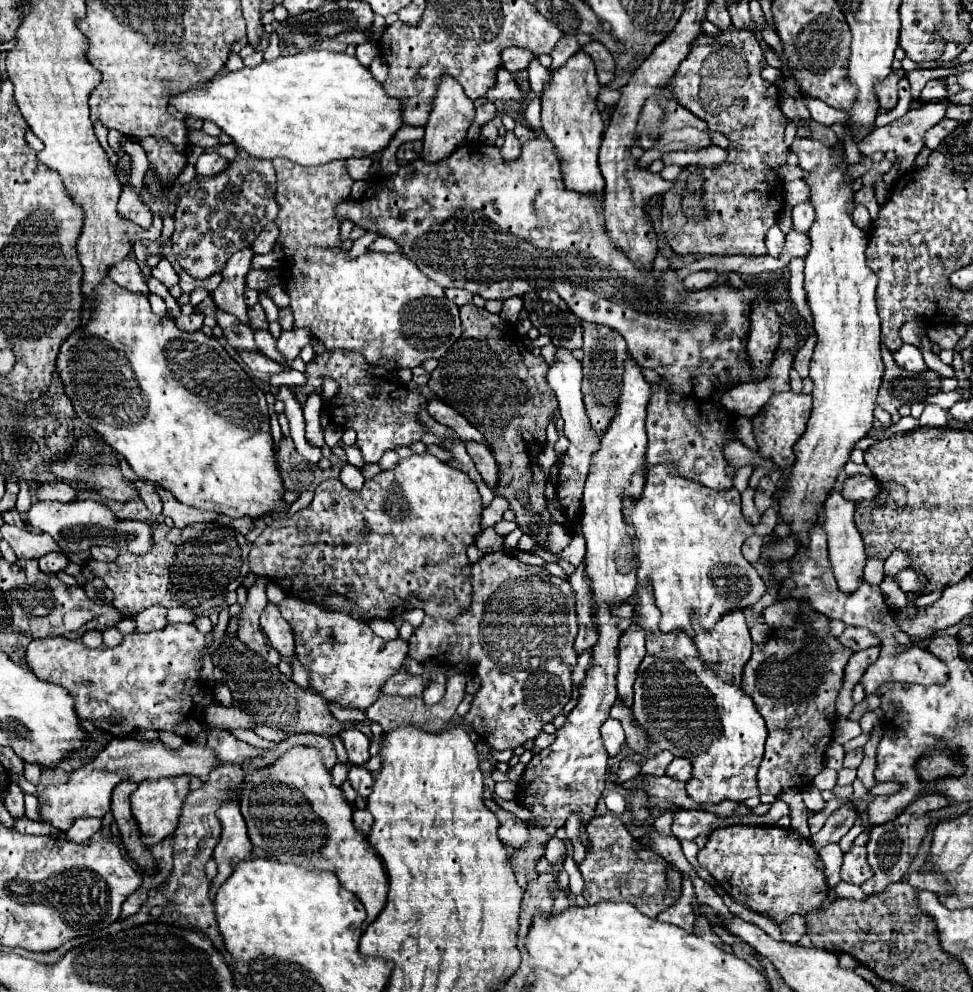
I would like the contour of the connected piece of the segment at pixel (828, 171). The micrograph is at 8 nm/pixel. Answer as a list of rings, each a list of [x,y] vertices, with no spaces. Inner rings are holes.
[[[795,139],[791,147],[799,157],[799,167],[805,169],[809,175],[803,177],[803,181],[809,185],[809,203],[815,209],[815,221],[811,229],[807,231],[807,237],[811,239],[811,249],[805,257],[805,293],[807,303],[811,307],[813,315],[813,327],[817,333],[817,345],[811,359],[811,373],[809,377],[815,383],[813,389],[813,411],[807,421],[807,429],[803,437],[795,443],[795,455],[797,461],[789,475],[789,487],[785,495],[779,501],[779,515],[783,521],[791,525],[793,535],[797,535],[799,543],[807,545],[807,529],[815,523],[819,505],[825,503],[827,491],[833,487],[837,475],[841,473],[843,465],[849,459],[849,453],[853,445],[867,435],[867,431],[873,427],[873,409],[875,409],[875,397],[881,385],[883,377],[883,361],[881,361],[881,339],[879,339],[879,315],[875,307],[875,287],[877,277],[871,273],[867,261],[865,261],[865,249],[867,249],[867,235],[863,229],[859,229],[853,221],[853,215],[849,213],[849,205],[855,199],[853,179],[847,177],[849,173],[849,161],[845,153],[837,153],[831,147],[827,149],[821,141],[813,139]],[[835,155],[839,155],[839,165],[835,165]]]

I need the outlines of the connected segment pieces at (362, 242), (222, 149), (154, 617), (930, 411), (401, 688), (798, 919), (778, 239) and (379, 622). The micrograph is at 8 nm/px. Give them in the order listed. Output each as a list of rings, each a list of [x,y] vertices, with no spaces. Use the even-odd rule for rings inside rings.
[[[365,233],[361,239],[357,239],[349,251],[349,255],[363,255],[363,251],[367,251],[367,247],[377,239],[377,233]]]
[[[231,143],[231,145],[219,145],[214,148],[205,149],[204,152],[216,152],[221,155],[221,157],[229,159],[229,161],[233,161],[233,159],[235,159],[235,155],[237,155],[237,147]]]
[[[147,607],[145,611],[141,611],[137,617],[135,617],[135,623],[137,623],[137,633],[149,633],[149,631],[155,631],[155,629],[163,629],[167,625],[165,621],[165,615],[167,615],[167,609],[165,607]]]
[[[925,407],[919,421],[929,427],[947,427],[947,411],[941,407]]]
[[[399,671],[387,683],[383,683],[381,693],[385,693],[385,695],[401,695],[401,697],[421,697],[427,685],[423,683],[423,679],[419,675]]]
[[[791,915],[789,919],[785,919],[785,921],[781,921],[781,923],[777,923],[777,921],[771,919],[771,917],[767,917],[767,919],[773,921],[773,923],[779,927],[783,939],[789,941],[789,943],[797,943],[799,937],[805,933],[805,921],[803,921],[801,915]]]
[[[777,223],[767,231],[767,235],[765,235],[765,245],[767,245],[771,257],[779,257],[779,253],[783,251],[783,247],[785,247],[785,235],[781,233],[781,229],[779,229]]]
[[[375,619],[369,624],[372,631],[385,640],[396,639],[399,631],[396,626],[389,620]]]

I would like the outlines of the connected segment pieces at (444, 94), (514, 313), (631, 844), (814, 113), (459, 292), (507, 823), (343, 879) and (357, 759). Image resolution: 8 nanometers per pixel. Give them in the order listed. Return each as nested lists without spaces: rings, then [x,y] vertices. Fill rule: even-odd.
[[[443,75],[433,99],[433,107],[429,113],[429,121],[425,125],[425,139],[423,139],[423,159],[443,159],[443,155],[449,155],[451,151],[455,151],[455,147],[465,143],[465,135],[467,135],[467,127],[471,125],[475,117],[475,105],[473,101],[465,95],[463,87],[459,87],[459,83],[451,77],[451,75]]]
[[[511,297],[511,299],[503,301],[503,309],[501,309],[501,313],[499,313],[499,315],[501,315],[507,323],[515,325],[515,323],[517,323],[517,317],[519,317],[521,307],[523,307],[521,297]]]
[[[599,815],[587,823],[585,831],[589,835],[589,851],[587,857],[579,863],[579,871],[585,881],[583,897],[589,905],[597,903],[597,899],[627,901],[647,917],[657,917],[679,899],[681,873],[677,871],[677,867],[643,847],[627,831],[617,815]]]
[[[801,95],[801,99],[805,101],[811,117],[817,121],[817,123],[823,123],[823,125],[833,125],[833,123],[843,123],[843,111],[837,111],[833,107],[829,107],[827,103],[819,101],[819,99],[811,99],[811,97],[805,97]]]
[[[445,289],[445,297],[447,299],[451,299],[455,305],[465,305],[465,303],[469,303],[471,301],[471,297],[473,297],[473,293],[471,291],[467,291],[467,289]]]
[[[485,799],[485,803],[497,815],[497,819],[501,823],[501,827],[499,827],[499,839],[503,843],[515,847],[515,849],[521,849],[521,845],[525,845],[527,839],[529,839],[529,825],[525,821],[517,819],[513,813],[501,809],[492,799]]]
[[[295,745],[287,749],[275,763],[259,769],[259,771],[249,771],[245,775],[245,787],[241,791],[241,813],[247,821],[249,829],[249,839],[253,847],[263,849],[265,853],[271,855],[271,859],[281,861],[281,863],[293,863],[301,865],[305,869],[319,869],[319,871],[331,871],[337,873],[339,883],[357,895],[357,899],[363,903],[367,911],[367,919],[363,921],[363,929],[371,925],[381,909],[387,903],[387,873],[383,869],[381,859],[377,857],[375,851],[369,851],[369,843],[365,835],[353,825],[351,813],[353,805],[345,799],[343,789],[333,785],[333,775],[321,761],[321,753],[315,747],[305,747],[305,745]]]
[[[345,729],[339,733],[339,739],[343,741],[353,765],[363,765],[369,759],[369,739],[365,733],[359,729]]]

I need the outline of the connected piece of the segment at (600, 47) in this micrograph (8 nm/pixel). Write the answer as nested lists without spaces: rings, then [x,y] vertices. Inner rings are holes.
[[[591,41],[591,43],[583,45],[581,51],[585,51],[593,59],[593,63],[597,67],[599,83],[611,83],[613,75],[615,75],[613,73],[615,71],[615,59],[609,53],[609,49],[603,43],[599,43],[599,41]]]

